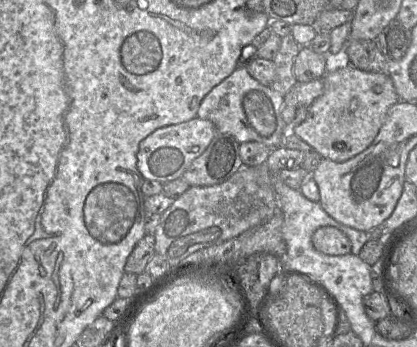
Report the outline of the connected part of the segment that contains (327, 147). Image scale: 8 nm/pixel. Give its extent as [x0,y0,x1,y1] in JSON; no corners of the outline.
[292,65,399,162]

